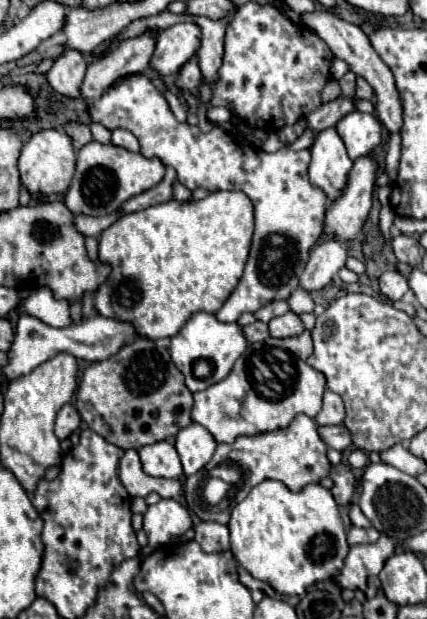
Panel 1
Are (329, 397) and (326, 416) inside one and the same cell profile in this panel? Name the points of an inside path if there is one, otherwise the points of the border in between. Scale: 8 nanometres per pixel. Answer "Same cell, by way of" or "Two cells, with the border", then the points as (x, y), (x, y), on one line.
Same cell, by way of (327, 407)

